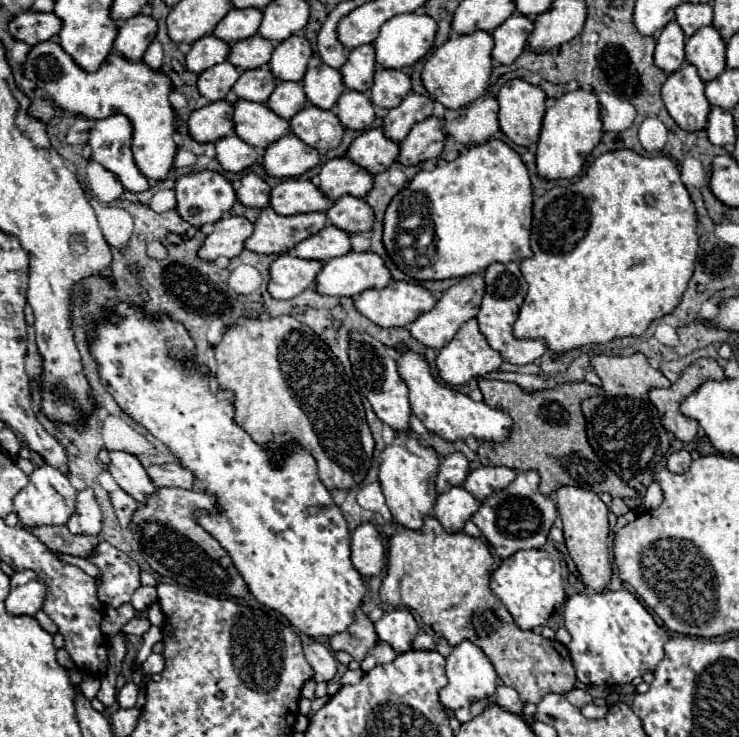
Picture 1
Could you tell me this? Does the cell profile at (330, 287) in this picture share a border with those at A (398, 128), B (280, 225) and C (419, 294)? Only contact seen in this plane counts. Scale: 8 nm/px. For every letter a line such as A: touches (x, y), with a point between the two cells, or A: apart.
A: apart
B: apart
C: touches (374, 288)

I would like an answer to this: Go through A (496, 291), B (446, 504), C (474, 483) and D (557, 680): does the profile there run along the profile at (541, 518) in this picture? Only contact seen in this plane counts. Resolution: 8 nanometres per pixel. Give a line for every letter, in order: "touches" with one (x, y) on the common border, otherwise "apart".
A: apart
B: touches (476, 510)
C: touches (503, 487)
D: touches (490, 547)

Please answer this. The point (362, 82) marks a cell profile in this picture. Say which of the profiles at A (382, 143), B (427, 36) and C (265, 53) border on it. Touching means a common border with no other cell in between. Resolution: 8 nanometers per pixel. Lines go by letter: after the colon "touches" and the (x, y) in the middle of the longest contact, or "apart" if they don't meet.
A: apart
B: touches (375, 54)
C: apart

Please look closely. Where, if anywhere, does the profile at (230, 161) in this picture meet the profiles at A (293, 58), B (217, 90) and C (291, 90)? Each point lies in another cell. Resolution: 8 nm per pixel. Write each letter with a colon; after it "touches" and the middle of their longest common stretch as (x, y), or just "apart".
A: apart
B: apart
C: apart

